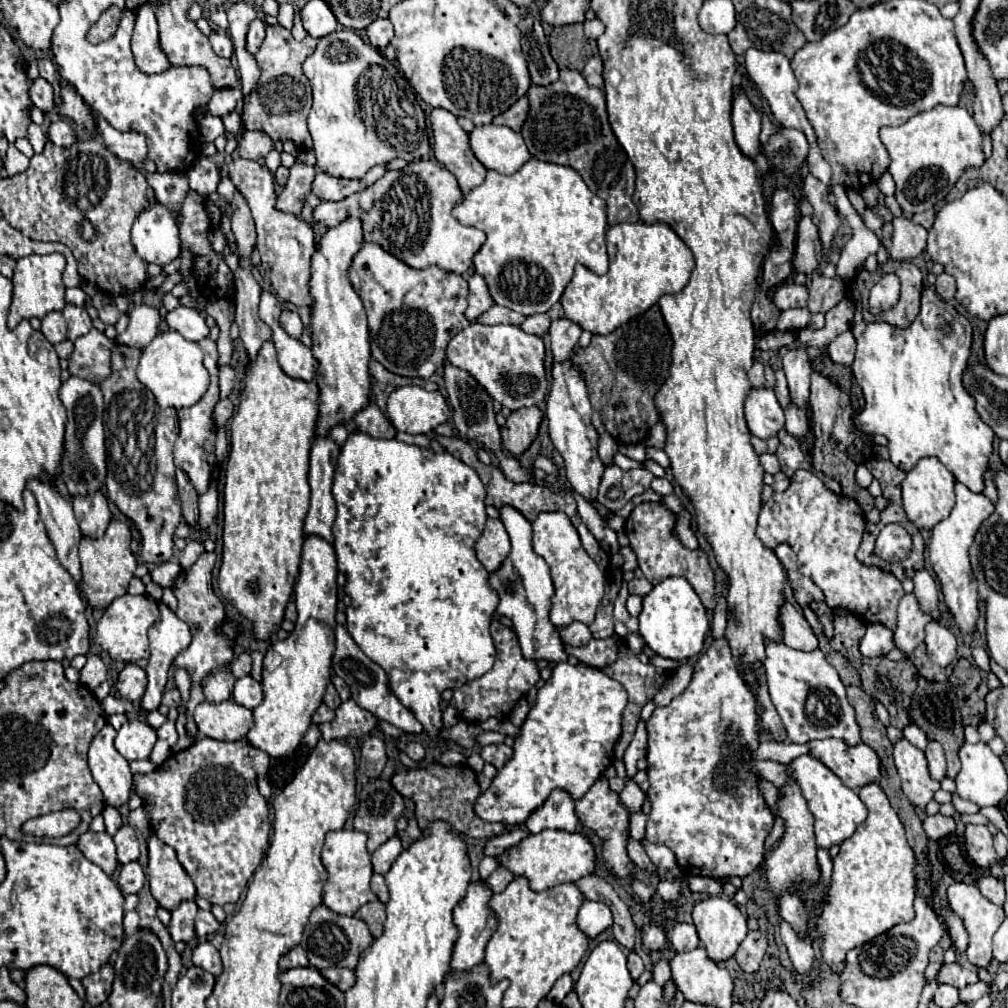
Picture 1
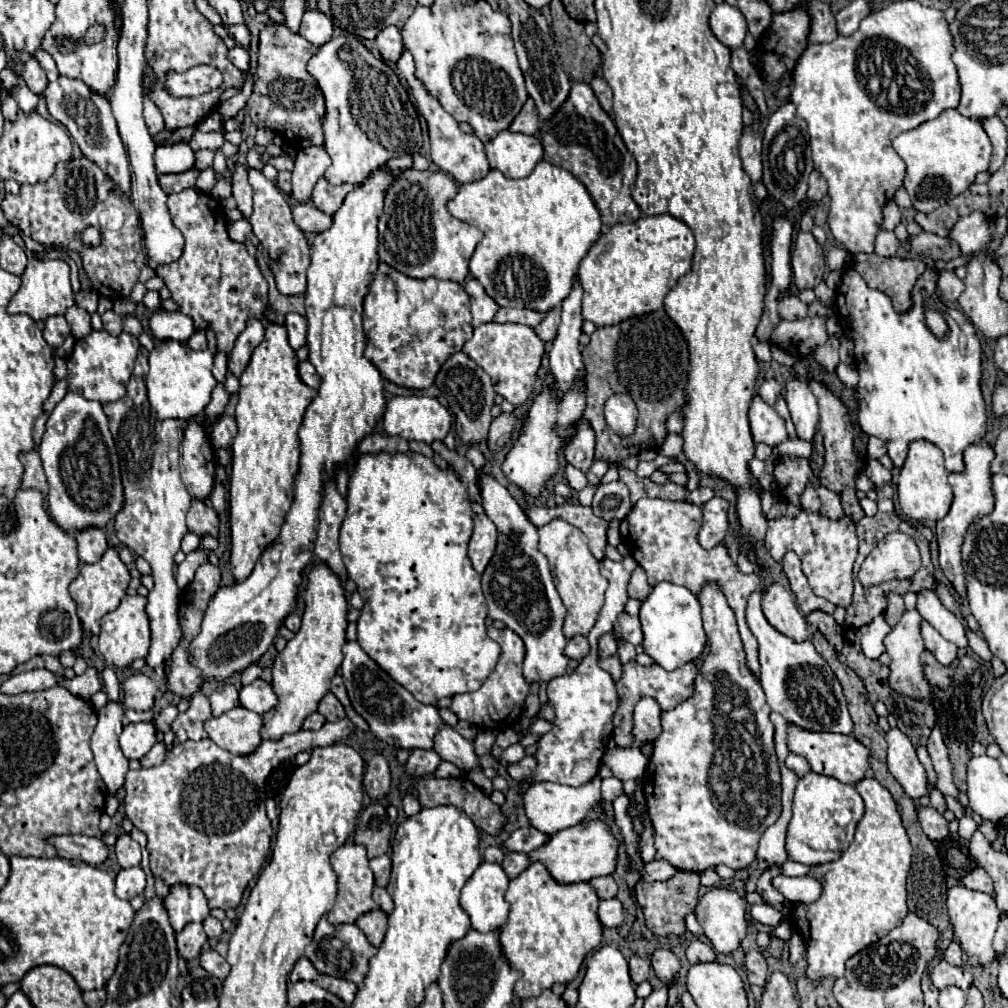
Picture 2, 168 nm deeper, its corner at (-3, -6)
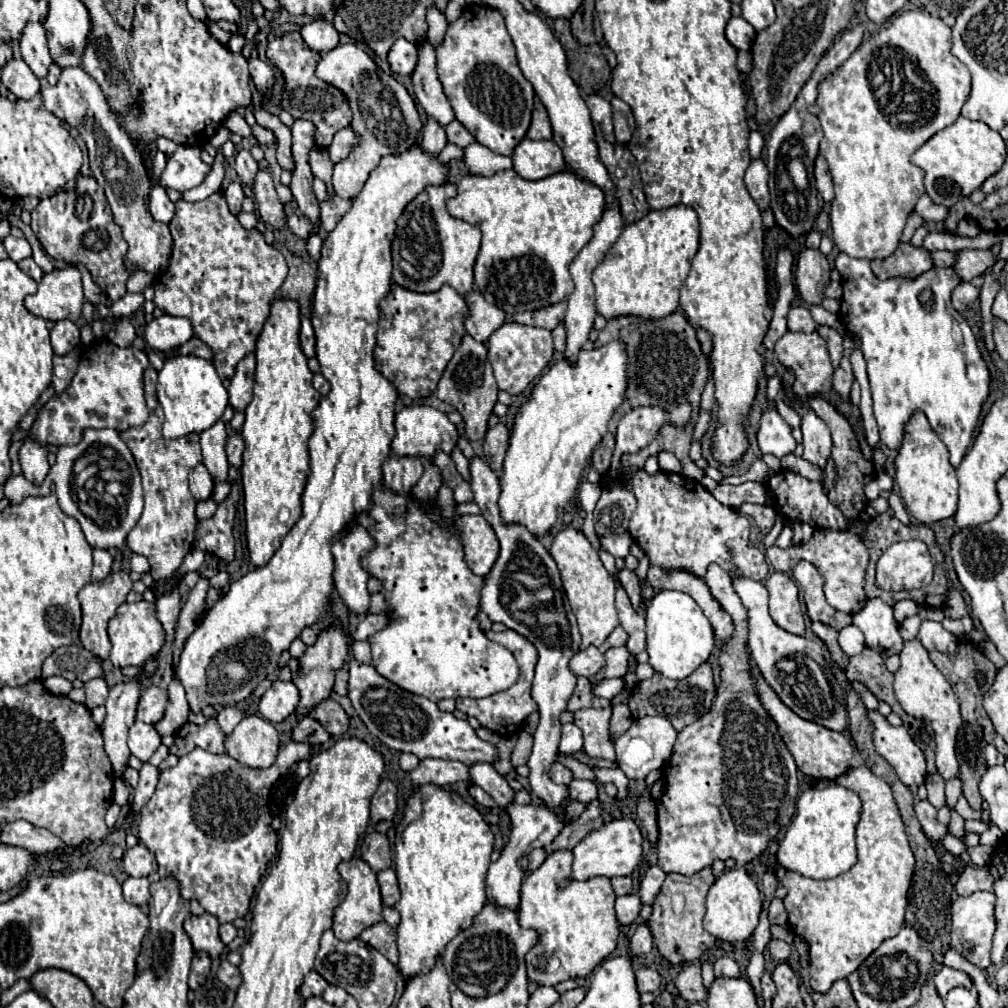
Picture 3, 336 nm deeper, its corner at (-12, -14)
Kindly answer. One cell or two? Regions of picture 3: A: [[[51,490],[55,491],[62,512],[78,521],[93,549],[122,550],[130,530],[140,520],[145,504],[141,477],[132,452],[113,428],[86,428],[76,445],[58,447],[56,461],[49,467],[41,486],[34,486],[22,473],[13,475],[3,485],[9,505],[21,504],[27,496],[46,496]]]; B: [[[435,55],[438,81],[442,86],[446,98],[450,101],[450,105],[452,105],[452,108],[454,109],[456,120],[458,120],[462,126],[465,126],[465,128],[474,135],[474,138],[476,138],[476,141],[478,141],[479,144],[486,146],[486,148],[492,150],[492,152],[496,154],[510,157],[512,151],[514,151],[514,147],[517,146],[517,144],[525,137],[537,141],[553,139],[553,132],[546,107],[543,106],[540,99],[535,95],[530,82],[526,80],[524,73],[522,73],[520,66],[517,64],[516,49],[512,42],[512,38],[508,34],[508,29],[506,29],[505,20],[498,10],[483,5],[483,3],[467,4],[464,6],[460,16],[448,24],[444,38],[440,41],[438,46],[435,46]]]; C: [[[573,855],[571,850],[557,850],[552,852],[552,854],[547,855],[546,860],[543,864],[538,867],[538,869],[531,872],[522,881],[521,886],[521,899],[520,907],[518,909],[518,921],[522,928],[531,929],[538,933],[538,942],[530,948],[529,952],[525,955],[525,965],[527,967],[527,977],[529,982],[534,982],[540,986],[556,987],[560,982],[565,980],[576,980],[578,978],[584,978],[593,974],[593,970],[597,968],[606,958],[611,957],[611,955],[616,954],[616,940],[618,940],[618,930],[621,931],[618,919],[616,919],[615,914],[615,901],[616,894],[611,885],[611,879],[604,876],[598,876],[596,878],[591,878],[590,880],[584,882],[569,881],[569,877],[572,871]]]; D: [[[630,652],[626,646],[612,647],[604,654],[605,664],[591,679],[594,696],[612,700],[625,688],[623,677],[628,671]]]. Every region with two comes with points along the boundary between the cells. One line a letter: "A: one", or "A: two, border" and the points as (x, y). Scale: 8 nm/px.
A: one
B: two, border (536, 96), (532, 106), (529, 126), (525, 133), (526, 136)
C: one
D: two, border (594, 678), (608, 678), (622, 678)

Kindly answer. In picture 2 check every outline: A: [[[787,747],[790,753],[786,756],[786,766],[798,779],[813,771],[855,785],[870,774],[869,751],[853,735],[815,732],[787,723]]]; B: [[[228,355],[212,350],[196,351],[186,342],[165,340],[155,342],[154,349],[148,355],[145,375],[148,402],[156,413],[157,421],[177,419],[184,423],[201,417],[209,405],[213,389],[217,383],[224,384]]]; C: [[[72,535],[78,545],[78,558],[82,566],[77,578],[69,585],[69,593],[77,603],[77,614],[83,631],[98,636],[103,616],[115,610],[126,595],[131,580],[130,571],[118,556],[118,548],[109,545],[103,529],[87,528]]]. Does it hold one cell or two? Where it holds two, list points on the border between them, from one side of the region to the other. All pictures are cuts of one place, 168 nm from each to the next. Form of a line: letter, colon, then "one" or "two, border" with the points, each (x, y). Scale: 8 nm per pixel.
A: two, border (790, 753), (801, 755), (811, 770)
B: two, border (215, 352), (210, 372), (217, 382)
C: two, border (109, 545), (97, 561), (82, 564)

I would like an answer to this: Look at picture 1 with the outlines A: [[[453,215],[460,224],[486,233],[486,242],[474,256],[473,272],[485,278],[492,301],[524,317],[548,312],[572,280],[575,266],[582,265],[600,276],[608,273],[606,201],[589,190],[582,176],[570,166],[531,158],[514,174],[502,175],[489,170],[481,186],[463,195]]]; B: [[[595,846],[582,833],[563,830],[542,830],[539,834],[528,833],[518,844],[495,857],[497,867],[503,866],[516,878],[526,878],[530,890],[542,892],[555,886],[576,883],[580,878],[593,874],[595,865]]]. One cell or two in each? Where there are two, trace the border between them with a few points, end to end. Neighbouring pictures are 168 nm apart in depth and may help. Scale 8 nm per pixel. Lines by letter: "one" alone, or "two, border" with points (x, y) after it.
A: one
B: one

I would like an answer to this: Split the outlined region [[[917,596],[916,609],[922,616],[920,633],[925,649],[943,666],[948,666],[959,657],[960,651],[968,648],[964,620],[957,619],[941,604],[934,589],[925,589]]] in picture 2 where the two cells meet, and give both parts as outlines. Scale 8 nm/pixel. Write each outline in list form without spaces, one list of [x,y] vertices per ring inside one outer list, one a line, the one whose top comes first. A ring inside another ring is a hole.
[[[925,589],[917,593],[918,599],[916,609],[921,614],[922,619],[927,620],[943,638],[956,644],[960,651],[968,648],[966,625],[964,620],[956,618],[949,612],[939,598],[935,595],[934,589]]]
[[[925,619],[920,620],[920,633],[925,649],[933,653],[936,660],[943,664],[943,666],[948,666],[959,657],[960,650],[958,646],[943,638]]]

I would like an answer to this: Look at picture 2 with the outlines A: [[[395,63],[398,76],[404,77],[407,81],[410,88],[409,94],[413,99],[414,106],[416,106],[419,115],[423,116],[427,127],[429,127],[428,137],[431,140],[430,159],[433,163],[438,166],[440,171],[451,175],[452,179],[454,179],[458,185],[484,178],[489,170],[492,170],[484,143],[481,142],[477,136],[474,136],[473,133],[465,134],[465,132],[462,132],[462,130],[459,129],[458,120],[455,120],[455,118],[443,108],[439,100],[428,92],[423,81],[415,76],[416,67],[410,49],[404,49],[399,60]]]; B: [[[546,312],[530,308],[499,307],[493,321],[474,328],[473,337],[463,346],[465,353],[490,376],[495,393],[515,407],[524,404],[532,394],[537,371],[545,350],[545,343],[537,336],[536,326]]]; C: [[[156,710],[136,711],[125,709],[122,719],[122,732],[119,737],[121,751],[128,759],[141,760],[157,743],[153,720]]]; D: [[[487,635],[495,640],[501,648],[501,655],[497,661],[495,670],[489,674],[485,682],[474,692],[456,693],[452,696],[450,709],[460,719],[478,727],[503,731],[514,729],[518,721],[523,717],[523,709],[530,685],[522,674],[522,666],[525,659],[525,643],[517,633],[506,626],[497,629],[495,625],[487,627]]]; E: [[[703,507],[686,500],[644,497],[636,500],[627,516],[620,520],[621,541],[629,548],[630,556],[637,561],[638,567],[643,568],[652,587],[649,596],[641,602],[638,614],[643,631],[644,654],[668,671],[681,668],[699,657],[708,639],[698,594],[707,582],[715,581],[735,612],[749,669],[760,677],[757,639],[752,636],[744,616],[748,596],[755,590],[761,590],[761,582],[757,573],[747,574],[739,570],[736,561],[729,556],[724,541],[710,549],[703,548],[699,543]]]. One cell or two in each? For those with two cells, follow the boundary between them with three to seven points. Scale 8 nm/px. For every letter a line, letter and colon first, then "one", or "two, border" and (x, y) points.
A: one
B: two, border (492, 321), (513, 321), (529, 325), (534, 329)
C: two, border (152, 723), (150, 721), (137, 721), (122, 725)
D: one
E: two, border (652, 587), (663, 580), (672, 581), (686, 587), (697, 595)

